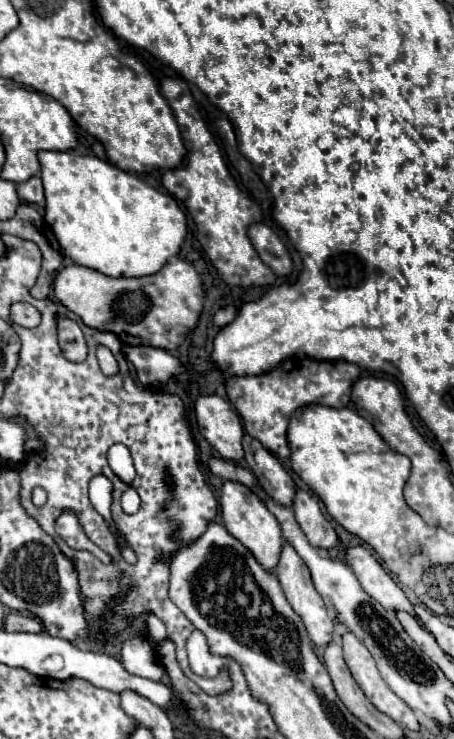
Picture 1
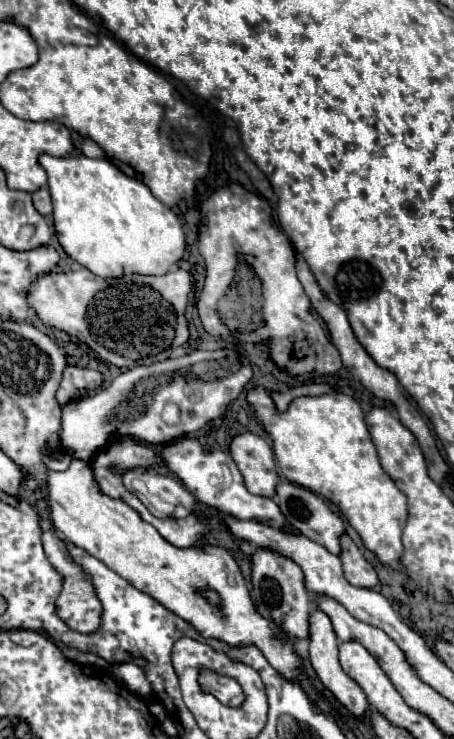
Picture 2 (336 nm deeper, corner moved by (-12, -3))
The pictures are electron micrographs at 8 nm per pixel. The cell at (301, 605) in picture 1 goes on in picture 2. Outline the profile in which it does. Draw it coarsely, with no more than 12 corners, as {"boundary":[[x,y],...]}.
{"boundary":[[320,610],[310,616],[310,662],[352,716],[370,714],[362,688],[338,662],[338,638]]}

